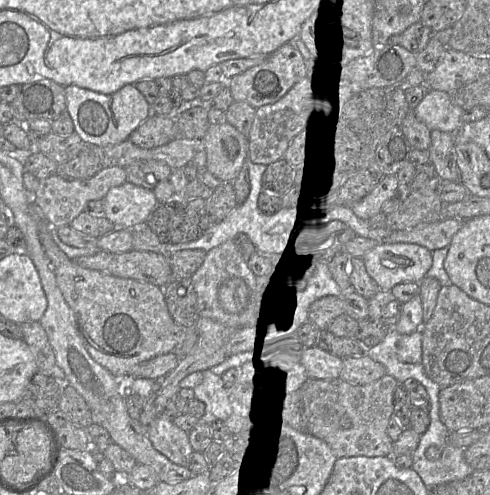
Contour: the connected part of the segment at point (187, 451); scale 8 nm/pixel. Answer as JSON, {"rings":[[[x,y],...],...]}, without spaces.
{"rings":[[[165,414],[157,416],[147,427],[153,446],[173,463],[190,467],[193,448],[188,432],[174,424]]]}

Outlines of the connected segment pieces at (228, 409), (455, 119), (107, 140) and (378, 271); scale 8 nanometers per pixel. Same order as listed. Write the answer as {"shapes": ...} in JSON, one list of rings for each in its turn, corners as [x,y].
{"shapes":[[[[212,369],[203,371],[202,382],[193,388],[195,398],[206,405],[207,416],[210,419],[225,420],[235,411],[235,406],[229,397],[229,389],[223,383],[221,376]]],[[[427,90],[426,95],[414,110],[415,116],[431,131],[455,133],[461,126],[463,109],[456,105],[449,93]]],[[[127,84],[113,94],[102,94],[76,85],[65,87],[66,112],[71,116],[75,132],[86,145],[113,146],[128,140],[130,134],[137,129],[150,115],[152,107],[135,85]]],[[[414,243],[379,244],[362,257],[369,276],[382,290],[403,282],[420,286],[433,263],[432,251]]]]}

